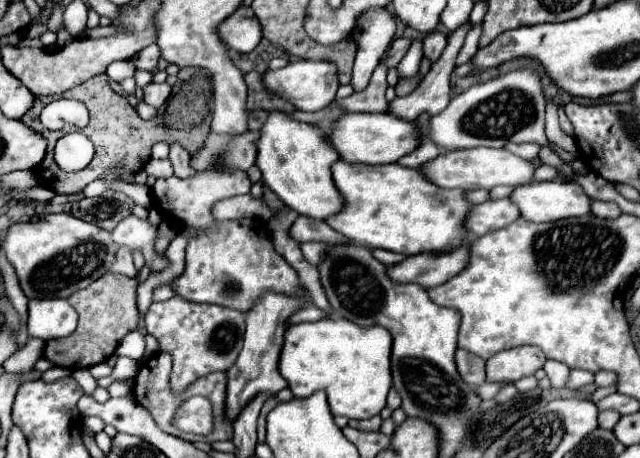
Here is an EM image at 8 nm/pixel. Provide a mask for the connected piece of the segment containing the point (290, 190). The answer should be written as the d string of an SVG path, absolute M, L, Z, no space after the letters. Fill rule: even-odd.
M269 111L257 141L255 165L261 169L267 187L275 191L285 205L295 209L299 215L313 219L325 219L337 213L343 199L331 177L331 165L335 159L339 159L339 153L319 127L295 121L283 111Z

